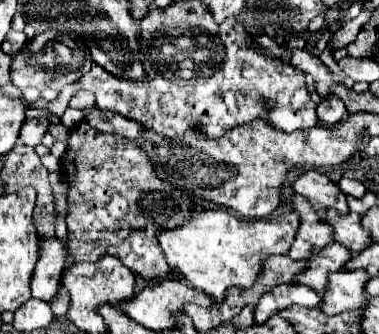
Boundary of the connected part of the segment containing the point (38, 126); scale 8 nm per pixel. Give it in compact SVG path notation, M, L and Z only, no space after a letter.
M36 117L36 119L26 119L22 123L22 129L20 129L20 137L18 141L24 143L24 145L30 145L30 147L36 147L42 139L42 135L46 133L46 127L48 127L48 121L42 119L42 117Z

